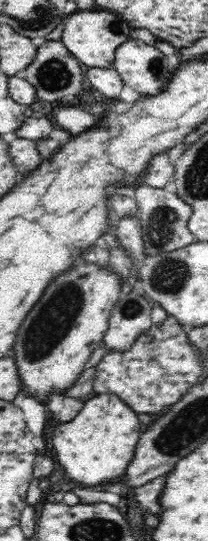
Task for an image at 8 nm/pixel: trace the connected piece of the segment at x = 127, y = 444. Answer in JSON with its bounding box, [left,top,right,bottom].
[52,392,144,489]

